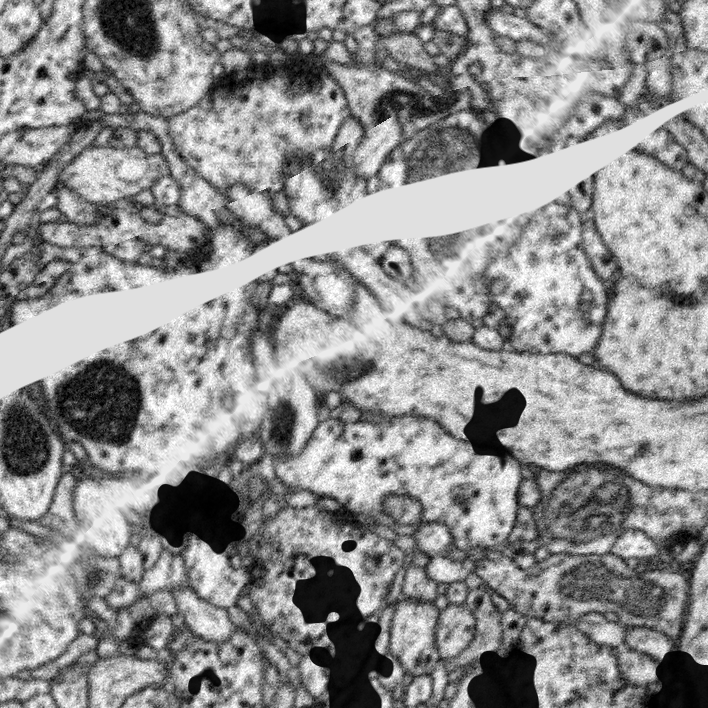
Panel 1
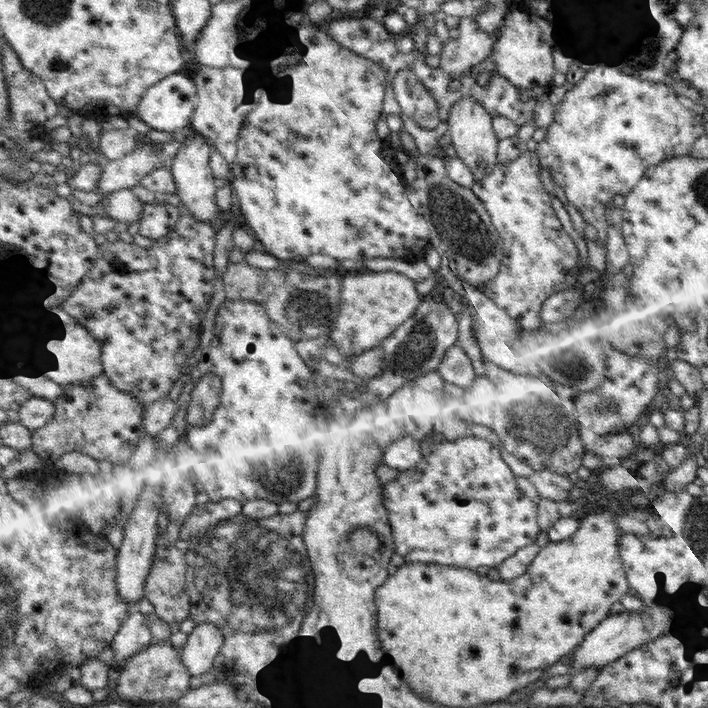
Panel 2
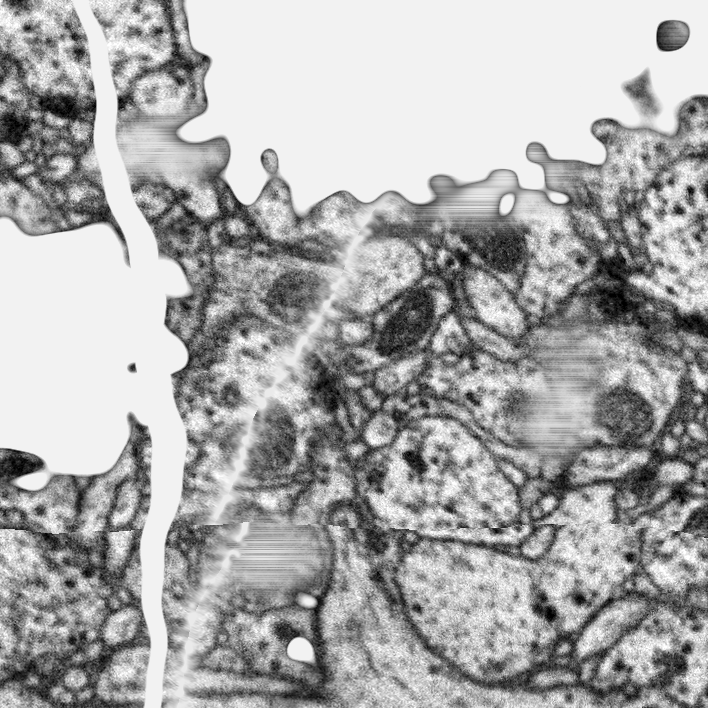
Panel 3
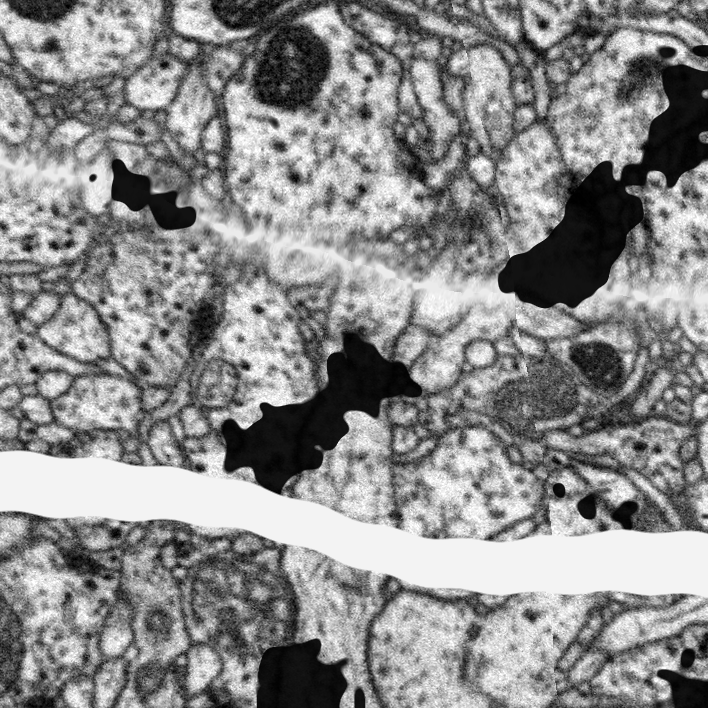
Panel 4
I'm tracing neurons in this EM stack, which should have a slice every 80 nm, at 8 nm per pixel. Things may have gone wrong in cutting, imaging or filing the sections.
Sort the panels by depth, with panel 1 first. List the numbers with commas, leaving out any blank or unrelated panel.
1, 4, 2, 3

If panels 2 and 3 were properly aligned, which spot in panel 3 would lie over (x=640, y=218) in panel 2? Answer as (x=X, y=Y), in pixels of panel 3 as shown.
(x=659, y=219)

